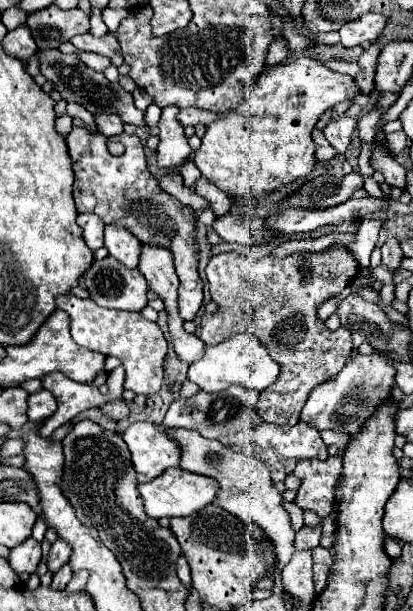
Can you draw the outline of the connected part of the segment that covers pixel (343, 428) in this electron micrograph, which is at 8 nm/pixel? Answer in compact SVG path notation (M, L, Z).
M376 353L376 355L360 355L346 363L342 367L342 371L316 385L310 391L310 397L300 413L300 421L312 425L316 431L324 431L324 429L332 429L338 433L354 433L354 429L358 429L358 425L362 425L362 421L366 421L366 417L370 417L370 413L374 413L378 401L390 397L394 385L394 367L392 367L392 359Z

